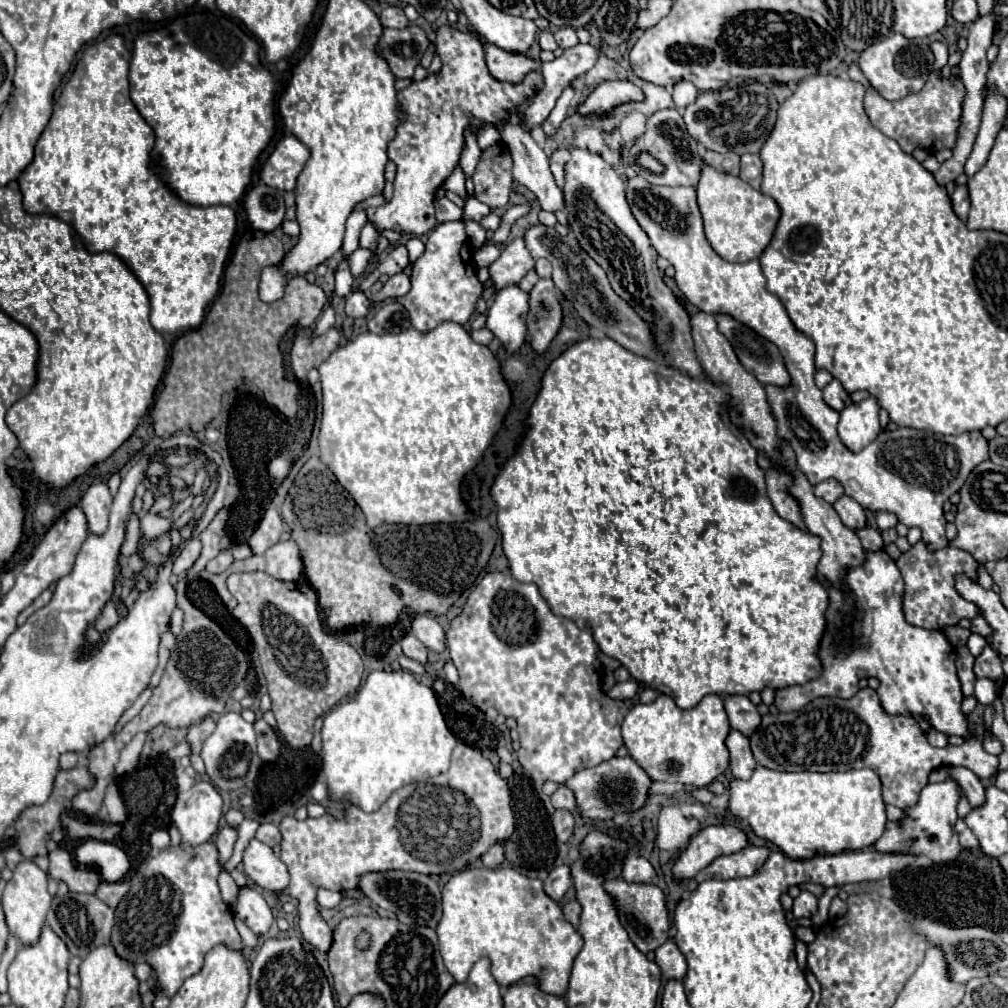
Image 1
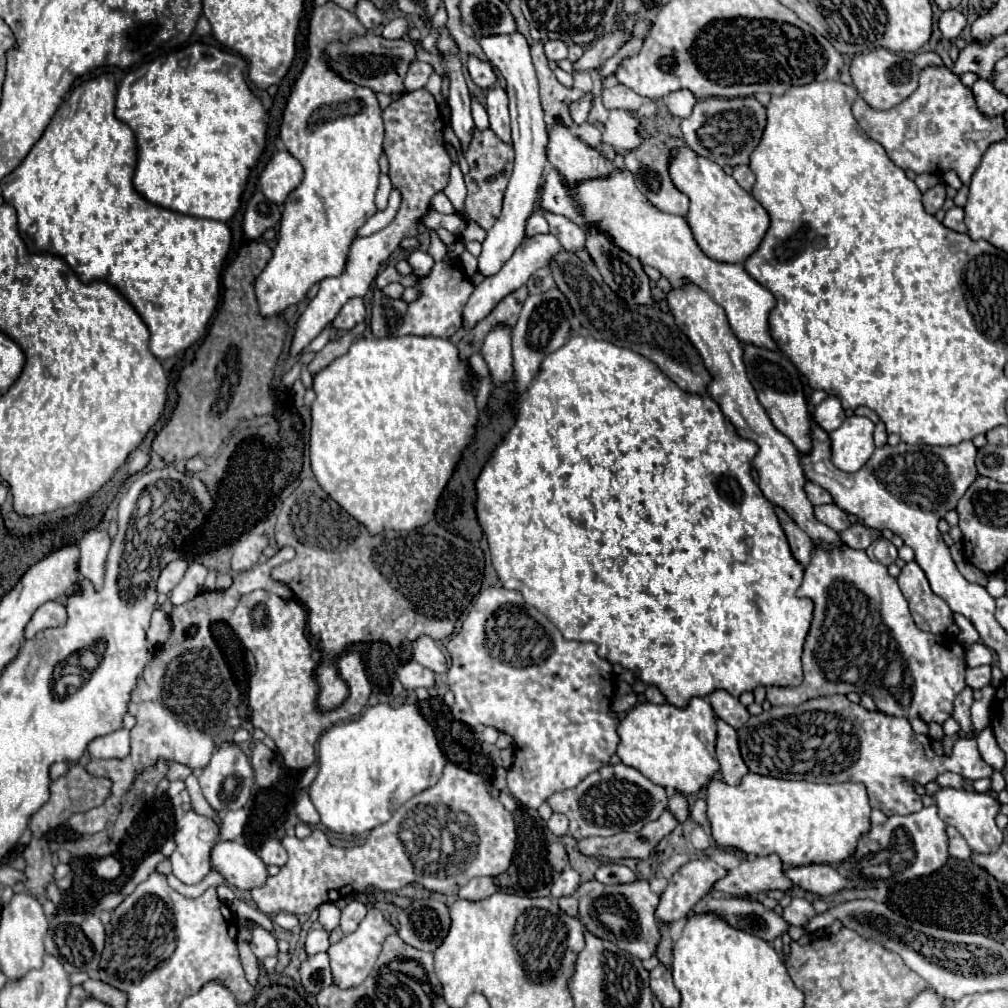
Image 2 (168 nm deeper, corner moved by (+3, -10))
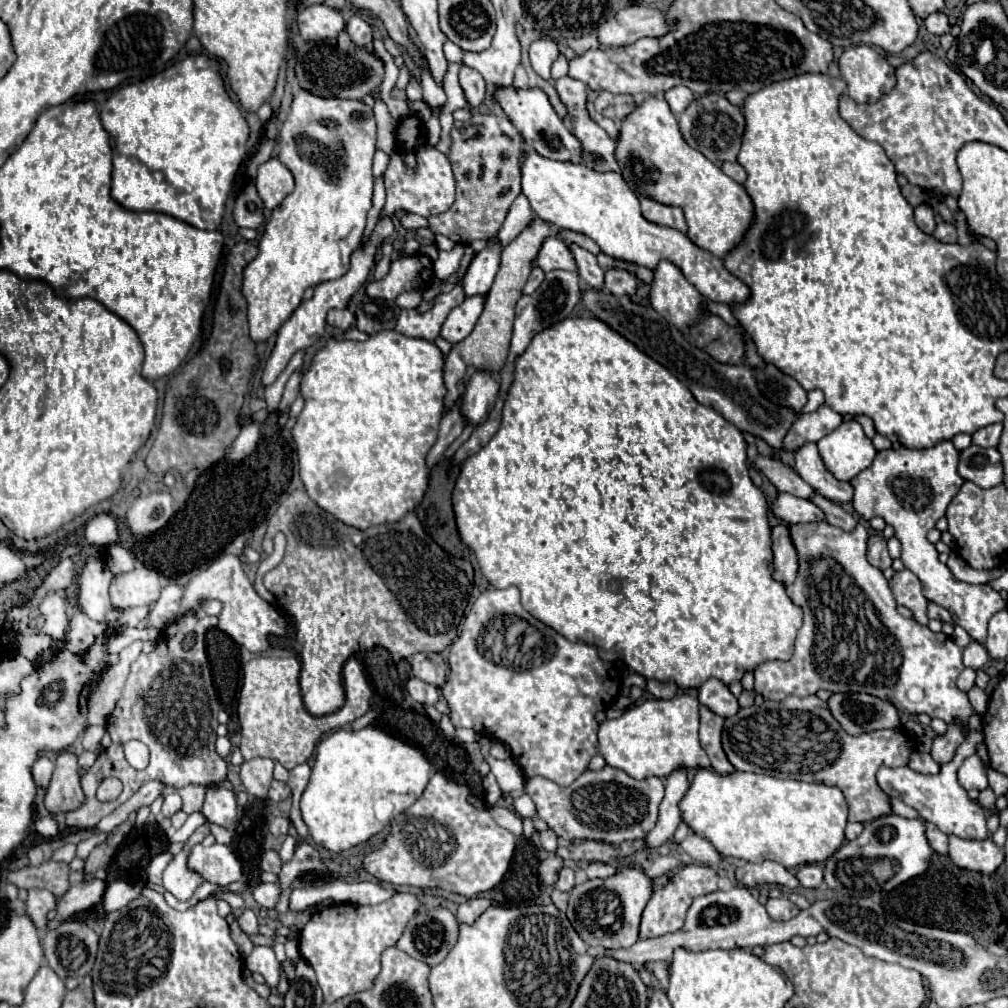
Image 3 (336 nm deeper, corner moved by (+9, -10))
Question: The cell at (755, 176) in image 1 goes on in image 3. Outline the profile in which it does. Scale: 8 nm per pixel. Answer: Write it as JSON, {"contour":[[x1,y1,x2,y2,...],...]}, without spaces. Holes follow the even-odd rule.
{"contour":[[725,162,723,164,723,172,729,176,729,178,733,178,735,182,739,182,739,184,745,184,745,180,747,180,747,172,743,170,743,166,741,164,733,164,733,162]]}

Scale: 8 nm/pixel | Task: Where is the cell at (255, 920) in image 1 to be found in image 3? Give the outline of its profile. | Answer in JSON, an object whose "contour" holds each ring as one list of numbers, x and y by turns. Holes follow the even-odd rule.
{"contour":[[255,946,251,956,247,958,245,966,251,972,263,974,267,986,277,986,277,982,279,982,279,962,277,962,271,946]]}

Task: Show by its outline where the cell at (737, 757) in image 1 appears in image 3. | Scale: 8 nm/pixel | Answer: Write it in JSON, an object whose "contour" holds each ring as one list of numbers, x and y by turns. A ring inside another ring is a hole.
{"contour":[[701,706,701,728,699,728,701,746,711,760,711,768,721,776,727,776,733,774,735,768,731,766,731,762,727,762,727,756,723,754,721,732,723,732,723,718,713,714,709,708]]}

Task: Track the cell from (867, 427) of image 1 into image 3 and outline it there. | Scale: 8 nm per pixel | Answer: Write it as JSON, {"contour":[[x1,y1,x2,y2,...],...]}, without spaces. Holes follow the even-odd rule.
{"contour":[[855,420,843,422,831,434,823,436,817,446,827,470,843,482,869,468,877,454,871,440,865,436,861,424]]}

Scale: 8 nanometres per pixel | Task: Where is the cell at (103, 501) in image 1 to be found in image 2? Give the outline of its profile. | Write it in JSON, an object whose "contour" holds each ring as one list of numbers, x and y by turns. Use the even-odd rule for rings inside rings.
{"contour":[[91,530,79,540,79,550,81,550,81,560,79,560,79,574,81,578,89,580,95,590,103,588,105,582,105,562,109,554,111,540,107,532]]}

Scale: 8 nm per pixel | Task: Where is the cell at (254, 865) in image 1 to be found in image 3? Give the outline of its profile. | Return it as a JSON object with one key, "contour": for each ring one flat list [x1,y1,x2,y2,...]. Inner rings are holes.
{"contour":[[195,844,187,862,191,870,203,876,203,880,219,884,219,886,245,878,241,860,225,844,213,844,213,846]]}

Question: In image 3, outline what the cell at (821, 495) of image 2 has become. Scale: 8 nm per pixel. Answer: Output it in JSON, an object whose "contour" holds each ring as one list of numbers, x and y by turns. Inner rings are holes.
{"contour":[[745,434,745,440,749,442,747,454,749,454,751,464,755,468,759,468,773,482,777,492,787,492,787,494,797,496,797,498,811,498,811,494,815,494,815,490,799,474,795,474,789,466,785,466,781,460,761,456,755,448,751,434]]}

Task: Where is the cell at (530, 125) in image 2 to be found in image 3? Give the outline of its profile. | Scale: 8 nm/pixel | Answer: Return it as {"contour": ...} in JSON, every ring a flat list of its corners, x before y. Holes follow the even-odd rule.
{"contour":[[495,236,495,238,489,238,487,246,473,256,473,260,463,276,463,290,467,296,487,294,487,290,491,288,491,282,495,280,495,274,499,270,501,252,503,252,503,246,499,242,499,236]]}

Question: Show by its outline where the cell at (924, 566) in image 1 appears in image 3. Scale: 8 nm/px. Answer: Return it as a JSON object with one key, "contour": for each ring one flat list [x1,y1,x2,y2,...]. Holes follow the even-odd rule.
{"contour":[[901,570,901,572,895,572,893,578,889,580,889,586,893,590,893,596,897,600,897,604,909,608,913,612,913,618,919,622,919,624,927,624,929,618,927,618,927,606,929,606,929,600,923,596,921,592,921,582,919,578,911,572,911,570]]}

